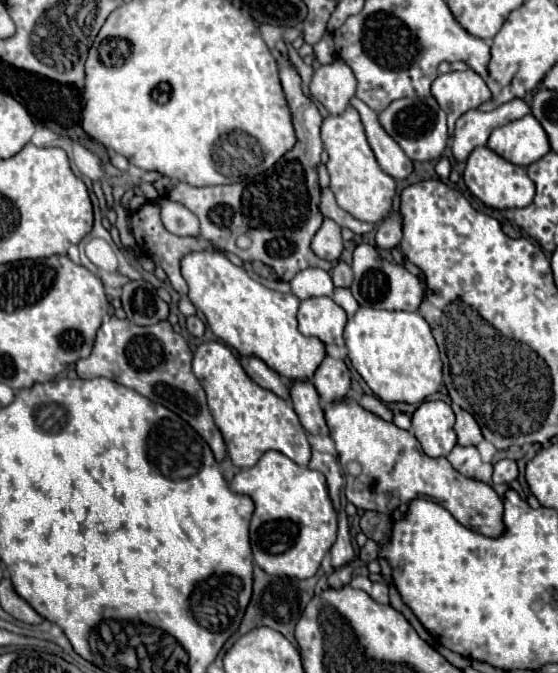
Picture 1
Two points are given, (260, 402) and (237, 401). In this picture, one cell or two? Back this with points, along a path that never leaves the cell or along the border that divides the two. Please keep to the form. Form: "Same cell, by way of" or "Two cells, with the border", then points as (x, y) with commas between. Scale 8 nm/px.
Same cell, by way of (249, 400)

